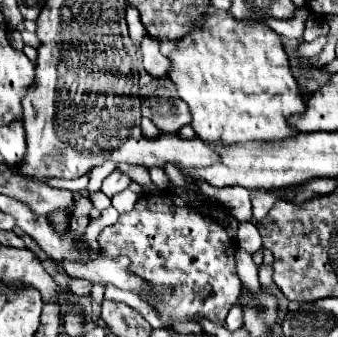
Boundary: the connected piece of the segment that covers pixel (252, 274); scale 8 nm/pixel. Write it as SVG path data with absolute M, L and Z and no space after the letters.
M239 248L235 255L236 270L243 287L249 291L249 295L260 295L262 287L258 280L258 266L253 262L252 255Z

